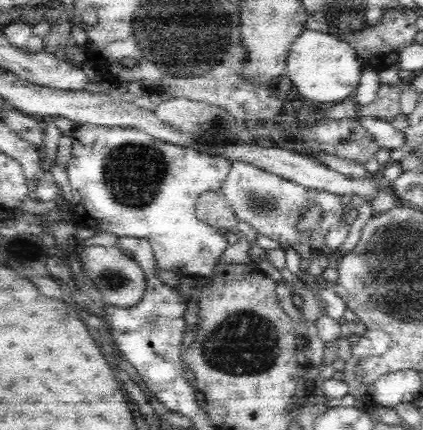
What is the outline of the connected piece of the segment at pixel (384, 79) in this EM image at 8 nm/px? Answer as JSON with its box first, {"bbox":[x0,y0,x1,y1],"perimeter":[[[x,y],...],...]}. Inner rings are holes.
{"bbox":[358,63,405,122],"perimeter":[[[394,63],[382,69],[380,87],[376,99],[370,105],[358,109],[358,115],[374,117],[382,121],[392,122],[400,115],[400,99],[402,99],[402,85],[405,81],[398,76],[400,68]]]}

